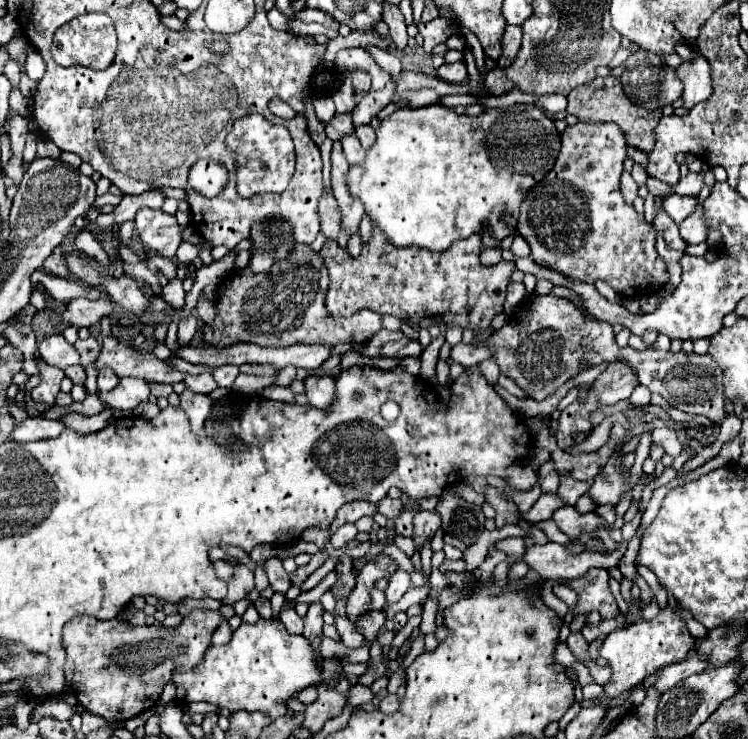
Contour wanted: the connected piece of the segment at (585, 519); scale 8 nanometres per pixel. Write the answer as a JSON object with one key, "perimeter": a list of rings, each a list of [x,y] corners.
{"perimeter":[[[563,506],[555,512],[555,524],[561,528],[561,532],[565,532],[569,538],[579,538],[583,534],[589,534],[597,528],[605,528],[605,530],[613,530],[613,524],[607,524],[601,516],[597,516],[595,512],[589,514],[579,514],[573,506]]]}

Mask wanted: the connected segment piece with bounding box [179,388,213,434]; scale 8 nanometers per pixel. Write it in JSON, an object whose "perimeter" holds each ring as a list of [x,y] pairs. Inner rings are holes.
{"perimeter":[[[185,388],[185,392],[179,398],[181,398],[181,408],[189,414],[191,430],[195,434],[201,432],[203,430],[203,424],[205,424],[205,418],[211,412],[213,400],[207,394],[199,394],[199,392],[193,392],[189,388]]]}

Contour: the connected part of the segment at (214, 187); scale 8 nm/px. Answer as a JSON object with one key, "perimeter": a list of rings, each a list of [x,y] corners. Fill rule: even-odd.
{"perimeter":[[[199,160],[189,174],[191,188],[201,192],[203,196],[217,196],[223,190],[225,182],[227,182],[225,166],[209,160]]]}

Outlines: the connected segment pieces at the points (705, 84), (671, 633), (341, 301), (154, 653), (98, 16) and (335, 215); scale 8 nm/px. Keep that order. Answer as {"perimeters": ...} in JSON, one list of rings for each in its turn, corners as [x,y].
{"perimeters":[[[[693,50],[691,58],[685,58],[681,62],[681,66],[675,70],[675,76],[683,82],[685,108],[693,108],[711,96],[709,64],[697,50]]],[[[669,606],[663,608],[653,620],[639,620],[635,624],[629,624],[627,628],[611,632],[603,646],[601,656],[607,658],[609,668],[613,670],[611,682],[605,684],[605,694],[609,698],[621,696],[625,690],[633,690],[637,684],[641,684],[649,674],[673,664],[681,662],[689,656],[689,652],[695,646],[695,638],[689,634],[687,624],[681,618],[679,610],[671,610]]],[[[373,226],[371,238],[363,246],[359,258],[353,258],[347,248],[337,244],[337,240],[327,240],[321,248],[321,256],[325,258],[331,278],[325,300],[327,310],[335,318],[349,318],[363,308],[393,316],[407,312],[411,322],[419,322],[429,314],[441,314],[447,328],[461,326],[471,330],[487,330],[493,316],[503,312],[505,288],[515,264],[501,260],[499,264],[485,268],[479,262],[479,250],[479,234],[453,242],[443,254],[429,252],[419,246],[397,248],[377,226]]],[[[193,610],[175,628],[131,626],[129,622],[119,618],[97,620],[91,616],[77,616],[69,620],[63,628],[63,648],[67,652],[67,660],[65,660],[67,686],[77,694],[79,704],[83,704],[87,712],[101,716],[109,722],[125,722],[145,712],[159,700],[163,686],[171,680],[173,668],[181,664],[195,666],[205,660],[205,652],[211,646],[211,636],[215,628],[221,624],[221,620],[223,620],[221,614],[213,610]]],[[[93,12],[93,14],[77,16],[75,20],[61,26],[61,30],[57,30],[53,36],[51,54],[53,54],[53,60],[61,66],[79,64],[93,70],[105,70],[115,58],[115,46],[117,46],[117,36],[115,36],[113,20],[107,14]]],[[[323,194],[319,202],[319,216],[321,216],[321,232],[325,238],[337,238],[341,230],[341,210],[333,196]]]]}

